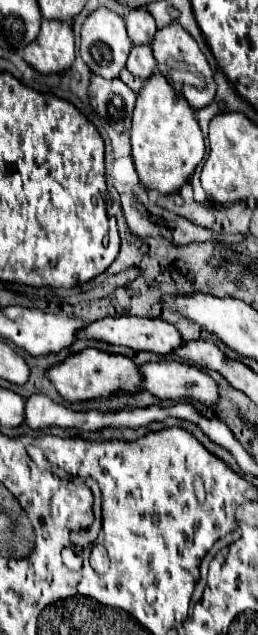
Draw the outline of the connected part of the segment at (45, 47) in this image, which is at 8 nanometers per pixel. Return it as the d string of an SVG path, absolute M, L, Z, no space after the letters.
M43 19L41 33L25 47L23 59L43 75L67 71L75 61L71 27L65 21Z

